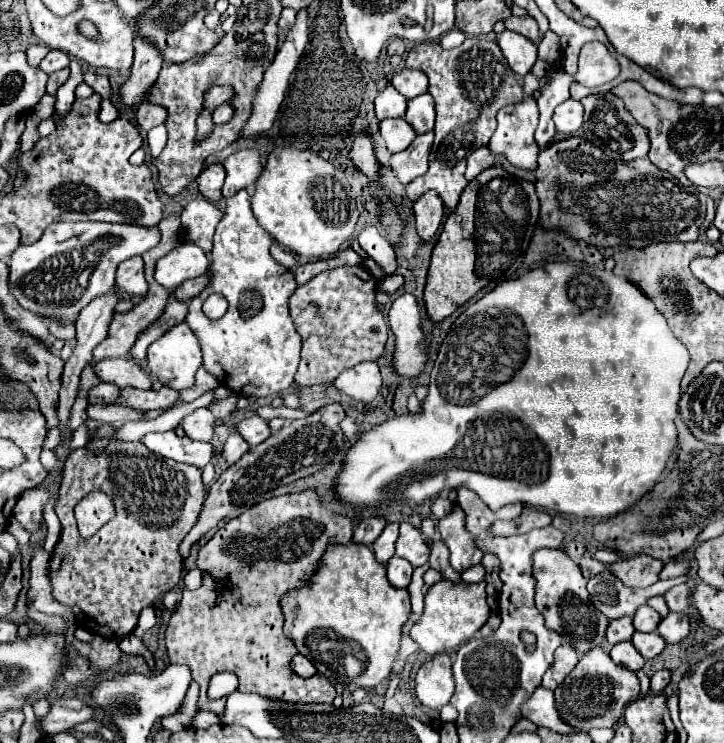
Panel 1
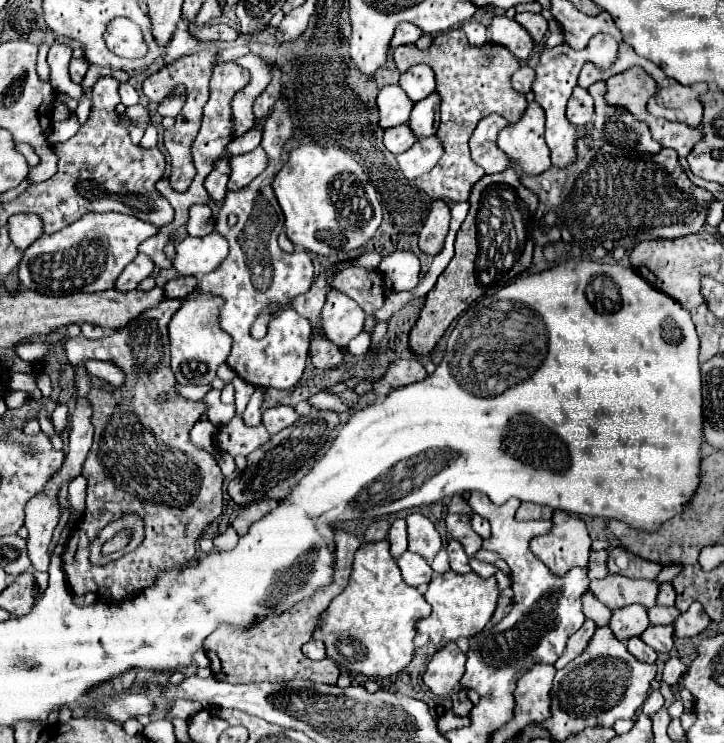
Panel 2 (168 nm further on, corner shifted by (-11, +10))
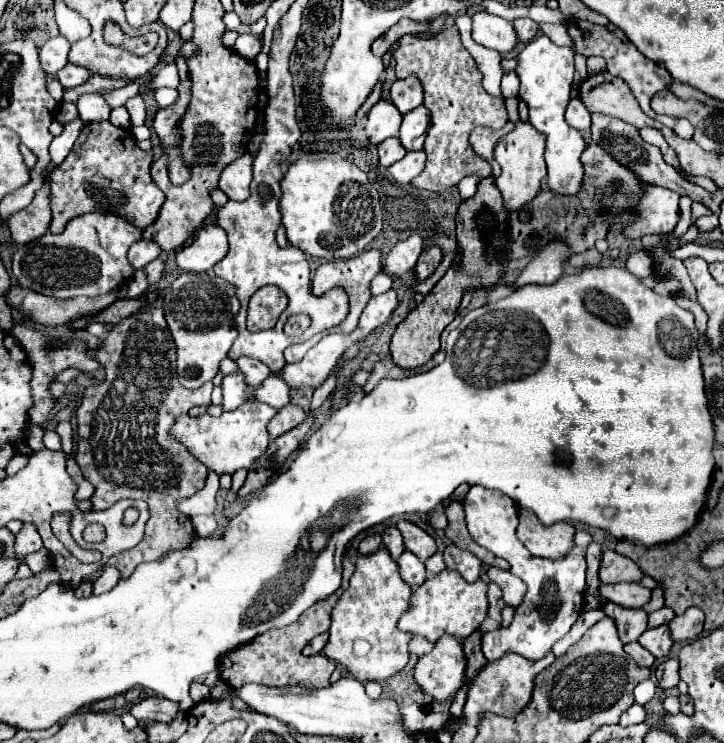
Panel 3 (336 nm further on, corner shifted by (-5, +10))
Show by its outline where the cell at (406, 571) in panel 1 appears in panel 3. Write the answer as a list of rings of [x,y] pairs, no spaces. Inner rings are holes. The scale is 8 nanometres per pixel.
[[[403,551],[403,555],[397,559],[397,563],[399,563],[399,569],[401,569],[403,581],[407,581],[411,585],[411,589],[417,589],[425,581],[425,565],[413,553]]]

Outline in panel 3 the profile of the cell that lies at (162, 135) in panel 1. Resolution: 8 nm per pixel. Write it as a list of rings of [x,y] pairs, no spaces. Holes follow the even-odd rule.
[[[161,87],[155,91],[155,99],[159,103],[159,107],[165,107],[165,105],[171,105],[177,99],[177,91],[172,88]]]

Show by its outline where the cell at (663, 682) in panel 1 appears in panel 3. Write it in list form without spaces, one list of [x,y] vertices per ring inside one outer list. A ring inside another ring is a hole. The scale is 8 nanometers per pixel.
[[[677,659],[661,661],[655,675],[657,675],[657,681],[659,681],[661,689],[677,687],[677,683],[679,683],[679,661]]]

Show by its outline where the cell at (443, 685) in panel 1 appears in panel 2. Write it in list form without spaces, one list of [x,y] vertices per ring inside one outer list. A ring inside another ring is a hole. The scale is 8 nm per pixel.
[[[443,645],[427,665],[427,673],[423,675],[425,685],[435,695],[449,695],[465,673],[465,653],[455,645]]]

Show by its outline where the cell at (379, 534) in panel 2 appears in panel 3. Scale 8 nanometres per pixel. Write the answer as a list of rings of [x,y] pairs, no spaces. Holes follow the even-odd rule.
[[[367,535],[361,541],[359,551],[361,551],[361,555],[371,555],[371,553],[375,553],[379,549],[379,545],[381,545],[381,535]]]

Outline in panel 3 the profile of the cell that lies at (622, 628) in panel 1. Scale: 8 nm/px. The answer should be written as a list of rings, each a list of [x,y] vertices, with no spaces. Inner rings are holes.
[[[605,603],[603,611],[605,615],[615,619],[619,639],[623,643],[637,641],[643,635],[643,631],[647,629],[647,613],[643,609],[625,609],[617,603]]]

